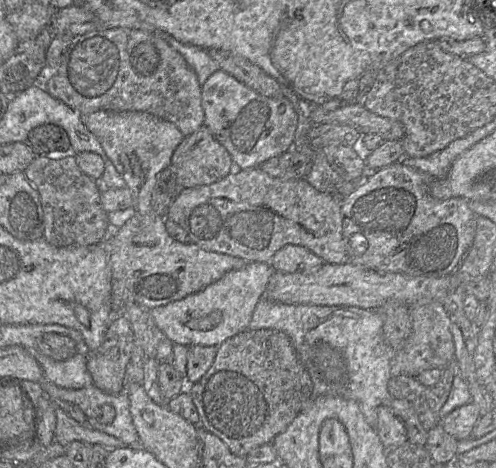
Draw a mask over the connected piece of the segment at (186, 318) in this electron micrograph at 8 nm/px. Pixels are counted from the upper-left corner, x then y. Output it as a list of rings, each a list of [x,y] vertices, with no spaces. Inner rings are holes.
[[[249,262],[240,269],[227,272],[222,278],[196,293],[150,309],[150,315],[173,344],[218,347],[228,338],[248,328],[273,272],[269,263]]]

